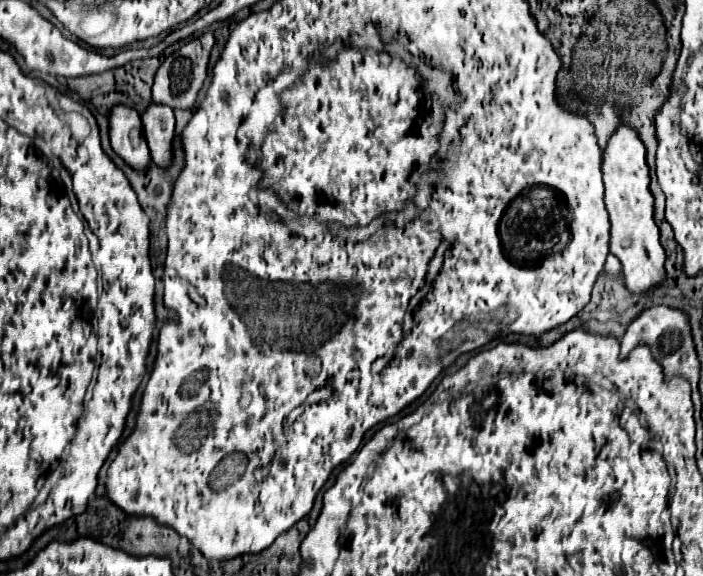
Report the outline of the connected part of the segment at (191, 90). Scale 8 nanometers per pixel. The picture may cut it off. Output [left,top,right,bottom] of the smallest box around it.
[153,32,215,110]

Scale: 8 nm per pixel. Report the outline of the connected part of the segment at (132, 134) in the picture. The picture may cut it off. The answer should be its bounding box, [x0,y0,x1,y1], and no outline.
[109,106,151,172]

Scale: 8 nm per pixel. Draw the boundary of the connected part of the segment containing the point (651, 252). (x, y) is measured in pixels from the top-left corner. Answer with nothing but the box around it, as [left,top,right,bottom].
[603,126,667,294]

